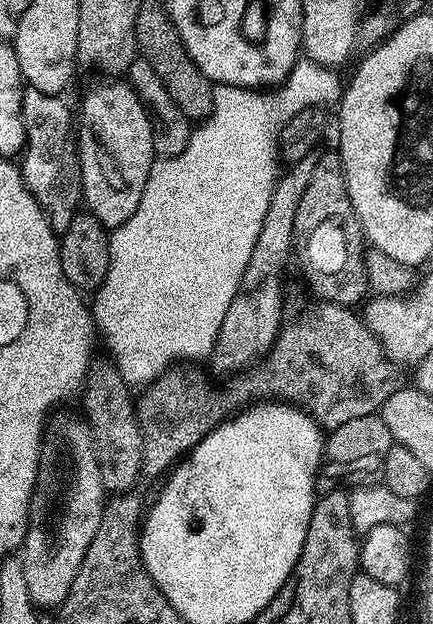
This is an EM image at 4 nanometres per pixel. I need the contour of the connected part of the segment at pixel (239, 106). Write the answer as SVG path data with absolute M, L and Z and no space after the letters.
M307 58L297 59L292 67L288 79L275 90L253 90L239 88L229 84L213 84L212 86L212 112L203 122L197 123L190 134L190 142L186 142L186 150L177 156L166 156L152 161L150 178L146 178L146 190L142 194L142 202L138 202L138 210L122 222L122 226L111 229L108 238L110 250L110 266L106 270L106 278L102 286L96 289L94 299L91 301L90 311L96 322L96 331L106 343L112 347L111 359L114 361L120 376L126 382L132 380L144 380L151 382L157 380L169 371L179 360L200 360L211 357L212 347L218 338L218 330L222 330L222 318L226 318L226 310L230 310L230 302L234 302L234 294L238 294L242 278L246 274L246 266L250 262L250 254L254 254L254 246L258 238L258 230L262 230L262 218L266 218L266 210L270 206L270 194L272 186L278 179L276 164L278 165L278 141L280 130L286 121L294 114L298 114L307 108L315 108L323 105L323 100L339 97L342 92L342 80L340 84L339 71L322 66L318 62Z

